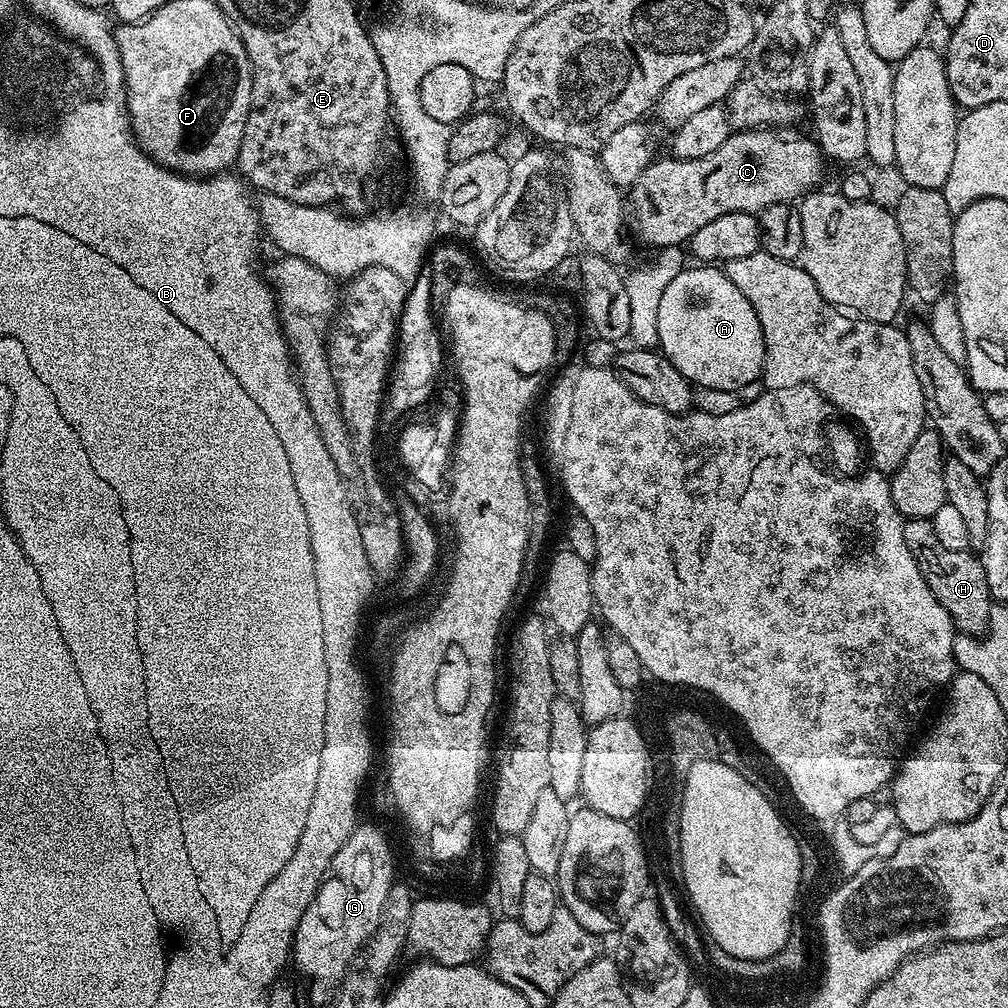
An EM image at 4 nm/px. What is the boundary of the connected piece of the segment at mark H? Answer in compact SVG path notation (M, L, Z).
M905 519L904 537L910 554L914 554L914 562L918 562L922 578L926 578L926 586L930 586L934 598L938 598L938 602L942 602L942 606L946 606L952 615L957 633L979 637L987 629L994 607L992 595L988 593L983 559L968 550L946 550L946 546L942 546L934 535L931 519Z

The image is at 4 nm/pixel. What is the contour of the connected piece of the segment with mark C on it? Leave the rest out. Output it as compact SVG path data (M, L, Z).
M750 128L747 130L733 131L727 138L726 142L722 142L722 146L718 146L718 150L714 150L714 154L706 154L706 158L690 158L689 160L678 160L675 158L667 158L668 160L653 159L652 163L646 166L646 170L642 170L642 174L638 174L638 178L632 183L630 189L630 228L636 231L636 236L644 244L649 244L653 250L661 250L664 247L683 245L685 242L691 241L694 234L698 234L698 230L702 230L702 226L706 226L706 222L714 222L714 218L722 218L722 214L730 214L731 212L750 212L758 214L766 206L771 204L791 204L799 201L808 195L809 192L817 191L821 187L820 179L824 176L824 164L826 165L826 157L820 150L820 145L815 139L808 140L783 140L782 137L776 136L775 131L765 130L763 128Z

